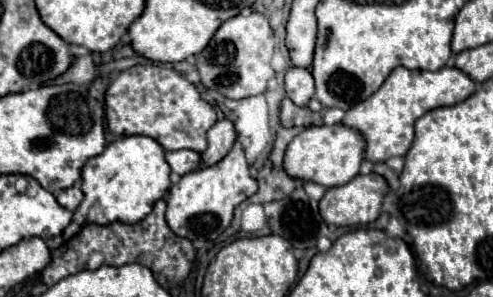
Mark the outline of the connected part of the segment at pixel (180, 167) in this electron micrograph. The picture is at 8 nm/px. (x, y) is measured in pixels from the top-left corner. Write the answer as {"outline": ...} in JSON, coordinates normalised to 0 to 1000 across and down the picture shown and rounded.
{"outline":[[[385,502],[337,508],[337,542],[341,542],[349,576],[357,576],[361,589],[377,589],[406,556],[406,515],[385,508]]]}

